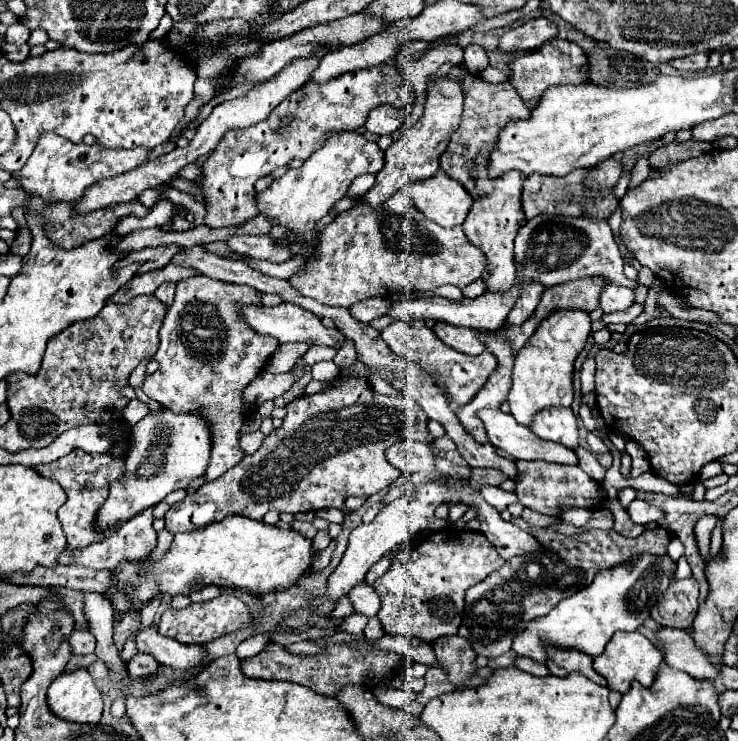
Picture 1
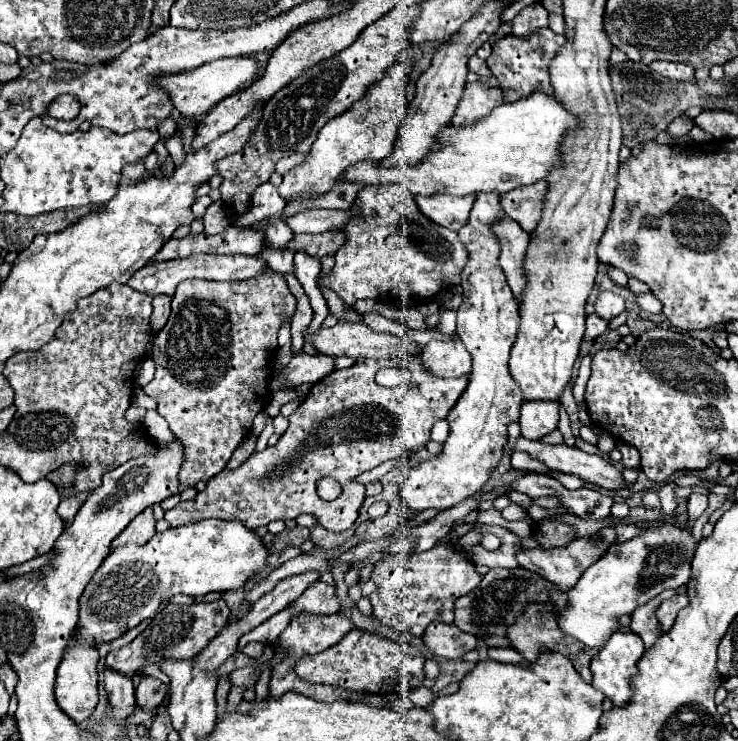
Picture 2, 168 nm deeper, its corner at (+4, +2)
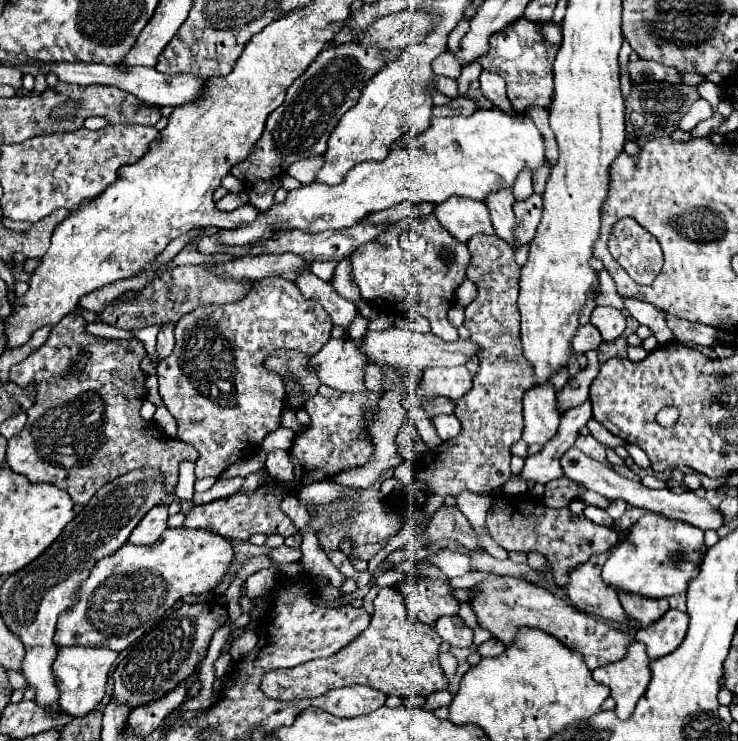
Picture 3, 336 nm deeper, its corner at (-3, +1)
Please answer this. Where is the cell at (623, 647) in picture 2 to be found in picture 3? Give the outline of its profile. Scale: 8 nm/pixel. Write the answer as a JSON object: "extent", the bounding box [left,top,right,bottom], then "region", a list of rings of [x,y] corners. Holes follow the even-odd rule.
{"extent":[592,642,650,718],"region":[[[634,642],[630,646],[630,652],[608,666],[600,666],[592,672],[594,680],[600,684],[606,684],[610,688],[610,696],[616,702],[614,712],[620,718],[630,718],[636,702],[644,694],[650,682],[650,670],[648,670],[648,654],[644,650],[644,644]]]}

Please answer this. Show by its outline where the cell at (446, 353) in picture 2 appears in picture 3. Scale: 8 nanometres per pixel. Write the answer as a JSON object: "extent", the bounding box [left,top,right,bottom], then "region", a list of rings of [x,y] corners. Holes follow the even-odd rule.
{"extent":[420,366,472,400],"region":[[[466,366],[458,368],[432,368],[424,370],[422,384],[420,384],[420,398],[432,400],[436,396],[458,400],[472,388],[472,376]]]}

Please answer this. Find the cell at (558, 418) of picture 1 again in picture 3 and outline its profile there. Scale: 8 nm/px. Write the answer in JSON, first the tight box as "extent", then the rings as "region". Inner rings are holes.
{"extent":[522,382,560,444],"region":[[[544,382],[544,386],[534,386],[528,390],[528,394],[524,394],[524,422],[526,428],[522,432],[522,440],[526,444],[546,444],[558,430],[560,424],[560,414],[556,410],[556,390],[552,386],[552,382]]]}

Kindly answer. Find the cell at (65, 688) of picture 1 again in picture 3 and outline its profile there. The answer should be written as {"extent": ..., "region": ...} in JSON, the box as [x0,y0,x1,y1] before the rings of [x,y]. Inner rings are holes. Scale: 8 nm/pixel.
{"extent":[52,646,118,718],"region":[[[78,646],[58,648],[58,656],[54,660],[52,672],[60,690],[60,698],[58,698],[60,708],[74,718],[80,718],[92,712],[104,696],[108,672],[116,658],[118,658],[118,652],[110,648],[78,648]]]}

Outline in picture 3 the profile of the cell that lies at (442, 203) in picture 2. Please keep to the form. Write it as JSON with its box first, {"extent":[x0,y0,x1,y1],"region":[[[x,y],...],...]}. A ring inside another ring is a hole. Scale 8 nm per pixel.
{"extent":[434,198,494,242],"region":[[[450,198],[434,210],[440,224],[460,242],[468,242],[476,234],[494,234],[488,208],[484,202],[470,198]]]}

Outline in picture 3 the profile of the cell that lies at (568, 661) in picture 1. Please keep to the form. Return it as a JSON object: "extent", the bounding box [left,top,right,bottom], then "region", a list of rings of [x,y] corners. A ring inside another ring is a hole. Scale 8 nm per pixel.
{"extent":[468,574,634,670],"region":[[[490,574],[482,582],[470,586],[470,592],[472,598],[468,600],[468,604],[476,614],[478,626],[486,628],[494,638],[498,638],[506,646],[512,644],[518,628],[538,628],[558,638],[570,650],[580,652],[586,658],[586,666],[594,670],[608,662],[618,662],[628,652],[628,646],[634,642],[634,638],[628,632],[620,632],[618,628],[612,628],[604,622],[596,622],[594,616],[576,610],[574,606],[566,604],[562,598],[554,596],[546,588],[526,582],[522,578]]]}

